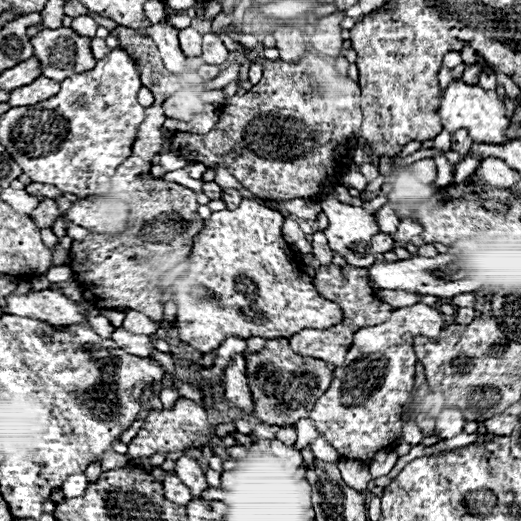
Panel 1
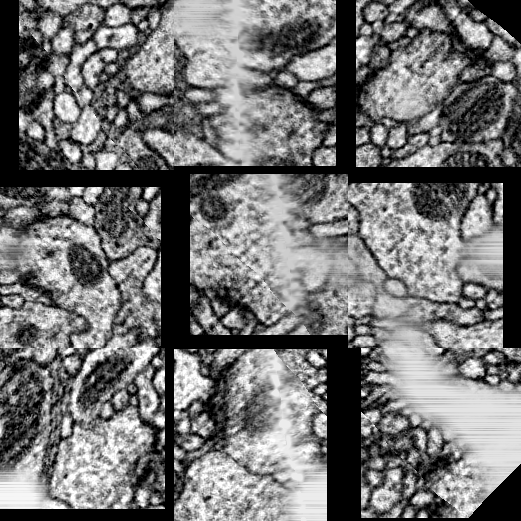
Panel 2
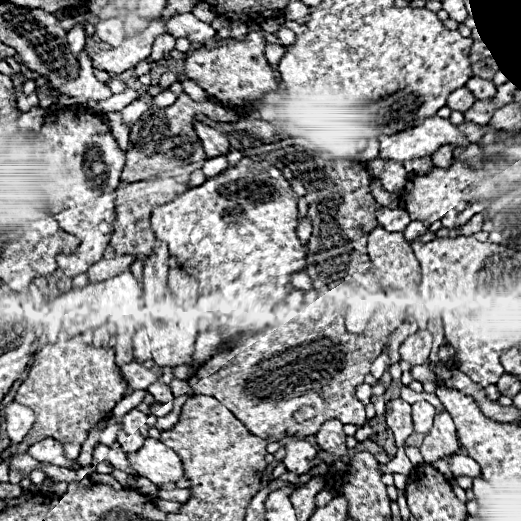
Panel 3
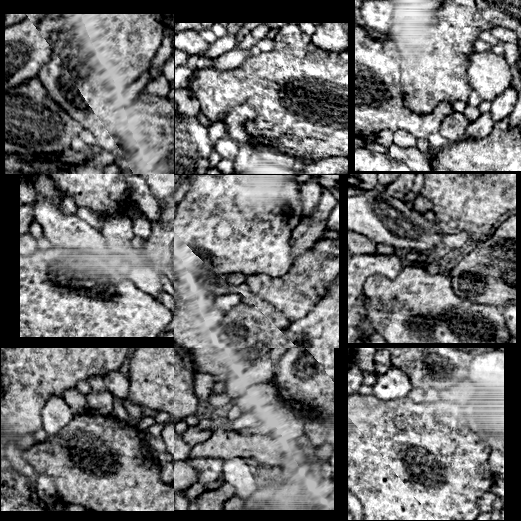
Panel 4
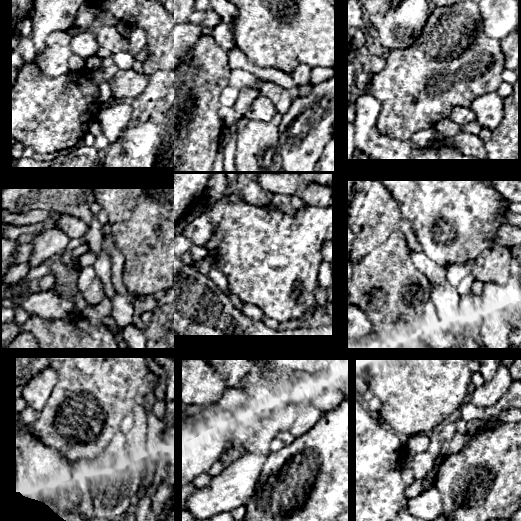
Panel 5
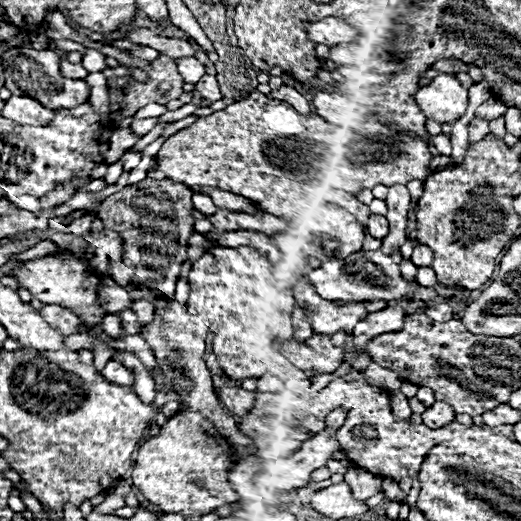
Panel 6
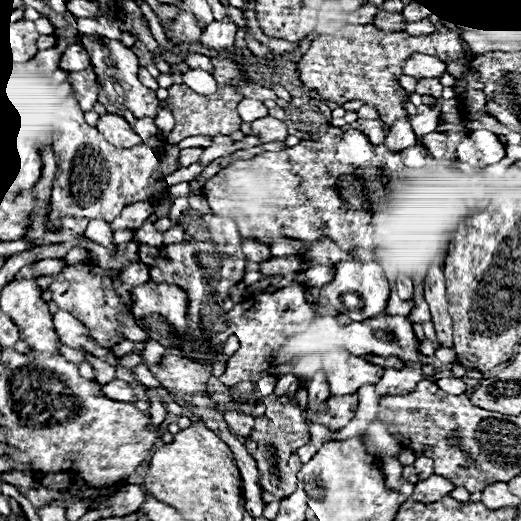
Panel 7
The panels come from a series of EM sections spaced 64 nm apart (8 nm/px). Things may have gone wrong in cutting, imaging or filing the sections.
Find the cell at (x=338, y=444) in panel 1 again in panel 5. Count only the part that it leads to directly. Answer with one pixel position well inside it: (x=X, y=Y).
(x=454, y=217)

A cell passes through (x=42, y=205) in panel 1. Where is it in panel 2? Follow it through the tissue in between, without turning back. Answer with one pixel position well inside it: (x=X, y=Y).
(x=396, y=137)

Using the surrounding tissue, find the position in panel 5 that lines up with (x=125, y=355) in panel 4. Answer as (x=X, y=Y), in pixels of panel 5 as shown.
(x=390, y=430)

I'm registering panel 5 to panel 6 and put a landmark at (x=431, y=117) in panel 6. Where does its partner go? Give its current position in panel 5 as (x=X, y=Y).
(x=177, y=19)

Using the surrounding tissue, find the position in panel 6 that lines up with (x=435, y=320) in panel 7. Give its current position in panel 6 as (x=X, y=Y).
(x=412, y=246)

